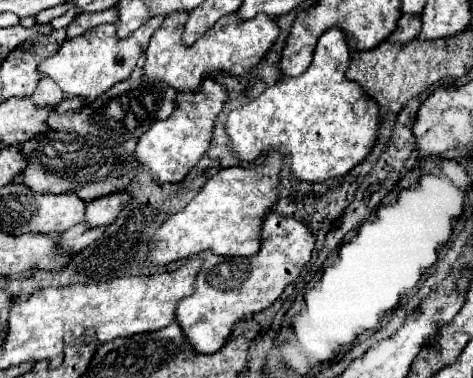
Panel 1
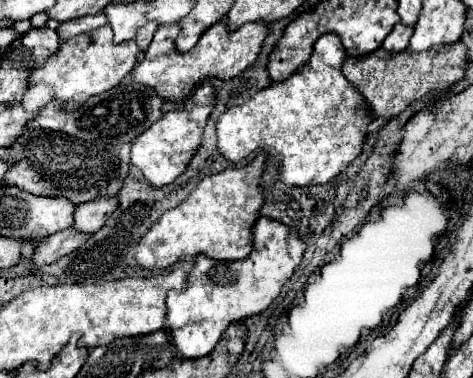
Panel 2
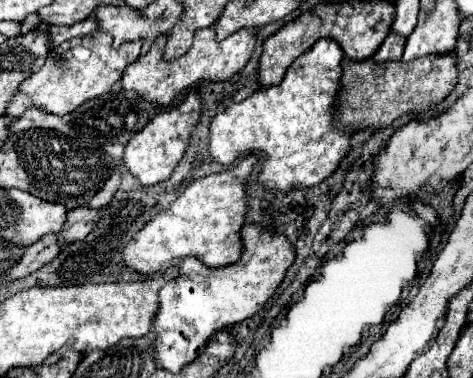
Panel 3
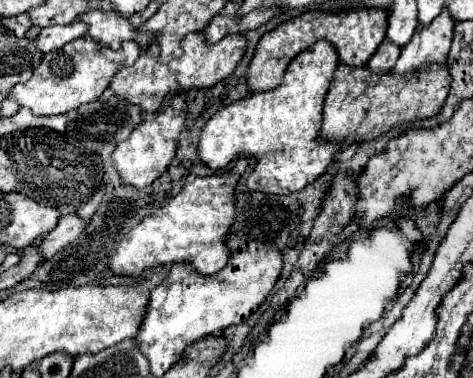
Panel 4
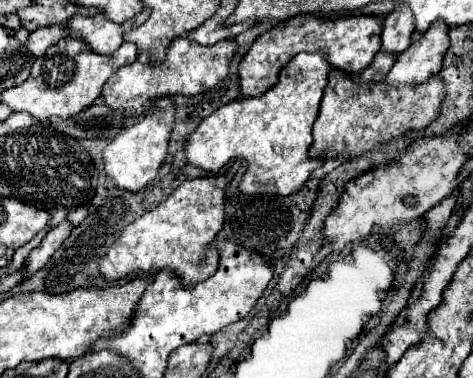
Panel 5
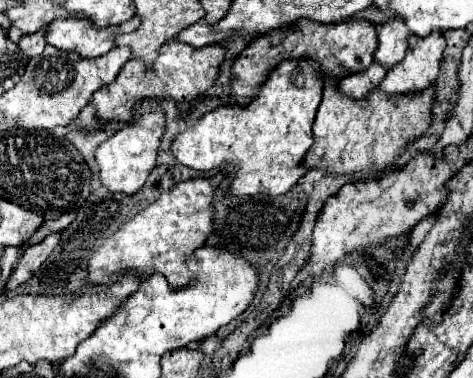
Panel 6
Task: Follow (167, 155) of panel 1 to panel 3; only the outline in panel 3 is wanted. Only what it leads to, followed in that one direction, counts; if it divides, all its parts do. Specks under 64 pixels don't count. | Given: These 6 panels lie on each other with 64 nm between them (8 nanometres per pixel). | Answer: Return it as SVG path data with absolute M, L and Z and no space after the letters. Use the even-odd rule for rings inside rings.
M188 94L180 104L156 112L154 118L148 122L148 126L136 132L136 136L132 136L132 140L126 144L122 154L122 166L144 186L152 186L166 180L174 170L174 166L180 162L188 138L198 124L198 116L200 116L200 100L196 94Z

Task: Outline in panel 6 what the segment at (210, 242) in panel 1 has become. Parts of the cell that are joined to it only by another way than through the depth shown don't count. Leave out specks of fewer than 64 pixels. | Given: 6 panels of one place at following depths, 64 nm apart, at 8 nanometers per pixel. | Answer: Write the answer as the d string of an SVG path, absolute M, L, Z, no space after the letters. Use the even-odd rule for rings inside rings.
M220 176L190 178L178 186L162 192L154 204L138 212L132 220L122 224L116 234L96 250L86 266L90 284L108 284L120 270L134 274L164 274L170 286L182 288L194 276L184 266L184 260L204 244L212 230L212 194L220 184Z

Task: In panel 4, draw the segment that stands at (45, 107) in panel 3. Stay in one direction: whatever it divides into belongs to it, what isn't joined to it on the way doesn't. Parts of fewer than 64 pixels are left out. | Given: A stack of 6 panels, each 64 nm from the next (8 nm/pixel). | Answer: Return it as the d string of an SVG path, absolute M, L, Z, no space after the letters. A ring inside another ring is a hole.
M90 36L76 38L74 42L68 42L62 48L44 54L32 78L24 84L16 84L8 92L8 98L18 102L22 108L30 108L36 116L66 114L70 110L76 110L82 104L94 102L108 88L112 76L120 68L132 66L138 54L140 54L140 48L136 42L124 42L120 50L114 52L110 48L96 46L96 42L90 40Z

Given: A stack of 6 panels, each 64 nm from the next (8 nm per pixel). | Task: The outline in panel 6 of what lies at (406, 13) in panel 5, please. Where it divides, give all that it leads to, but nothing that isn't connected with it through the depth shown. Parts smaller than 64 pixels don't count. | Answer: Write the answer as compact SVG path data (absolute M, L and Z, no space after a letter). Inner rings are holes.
M398 18L386 22L378 34L378 50L374 52L374 62L382 64L386 70L392 70L406 54L406 40L408 28Z

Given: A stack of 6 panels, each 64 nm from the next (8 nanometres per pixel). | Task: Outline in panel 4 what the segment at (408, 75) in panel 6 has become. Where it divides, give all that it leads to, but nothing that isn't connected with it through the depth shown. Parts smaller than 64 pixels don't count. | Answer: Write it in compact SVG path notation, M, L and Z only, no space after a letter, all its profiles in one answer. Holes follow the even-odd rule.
M444 10L432 24L418 26L412 40L402 48L402 54L392 68L392 74L416 74L422 64L430 62L446 62L446 54L452 42L454 22L450 14Z

